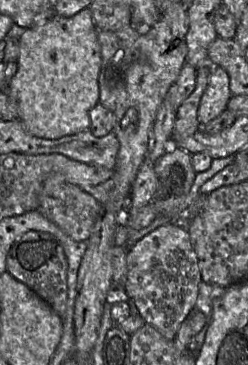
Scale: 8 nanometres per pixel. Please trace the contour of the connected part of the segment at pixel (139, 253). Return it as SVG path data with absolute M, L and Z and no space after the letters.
M170 222L147 234L128 249L126 264L127 280L124 288L128 297L147 324L156 328L166 339L174 341L181 324L195 308L202 281L198 258L186 225L182 222Z

